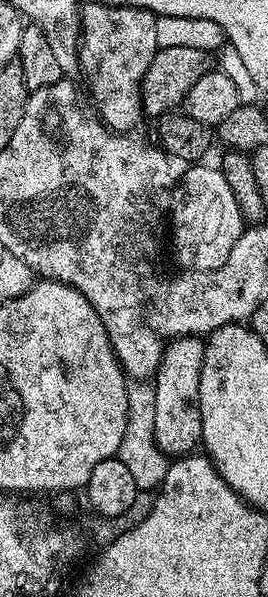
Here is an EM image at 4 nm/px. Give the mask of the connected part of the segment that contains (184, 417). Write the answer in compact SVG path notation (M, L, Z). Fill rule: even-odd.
M197 335L178 337L164 346L152 387L155 393L154 439L166 455L189 455L196 450L193 448L201 445L201 408L197 400L204 354L205 341Z

